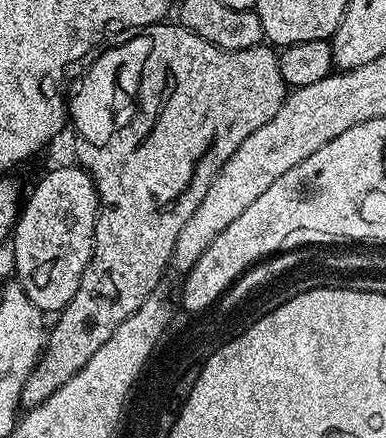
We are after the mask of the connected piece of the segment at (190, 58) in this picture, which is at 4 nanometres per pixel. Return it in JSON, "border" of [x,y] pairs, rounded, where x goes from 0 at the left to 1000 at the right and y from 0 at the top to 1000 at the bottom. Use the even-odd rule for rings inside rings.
{"border":[[[415,50],[394,55],[389,73],[396,78],[402,100],[399,119],[407,128],[433,128],[433,146],[443,146],[443,164],[453,164],[453,212],[443,217],[443,237],[433,237],[433,256],[407,269],[407,288],[396,288],[391,320],[329,365],[329,374],[308,374],[298,393],[277,393],[267,384],[246,384],[238,393],[256,393],[256,413],[246,418],[246,434],[256,441],[256,463],[269,477],[290,475],[308,493],[277,493],[262,489],[246,509],[246,559],[236,573],[236,594],[220,607],[220,626],[210,635],[210,653],[189,680],[150,715],[142,742],[130,742],[117,767],[109,806],[98,817],[85,852],[85,881],[54,890],[52,925],[78,936],[106,927],[117,909],[127,909],[272,781],[293,765],[293,753],[358,708],[383,676],[404,664],[412,637],[422,630],[422,616],[443,596],[443,582],[453,575],[459,534],[469,534],[469,516],[500,498],[500,479],[510,479],[516,457],[531,452],[531,434],[552,416],[552,406],[578,386],[583,370],[604,361],[604,342],[655,306],[655,297],[687,288],[718,251],[728,251],[733,228],[749,208],[744,189],[728,178],[728,151],[710,107],[689,98],[655,105],[645,114],[614,114],[596,119],[580,110],[552,105],[531,96],[510,78],[474,62],[461,50]]]}

